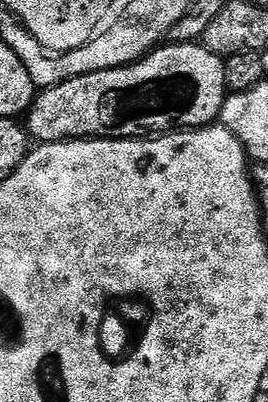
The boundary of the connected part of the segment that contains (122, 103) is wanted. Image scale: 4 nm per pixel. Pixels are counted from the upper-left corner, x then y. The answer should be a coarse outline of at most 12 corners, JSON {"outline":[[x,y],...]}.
{"outline":[[204,43],[40,89],[41,144],[210,127],[225,60]]}

